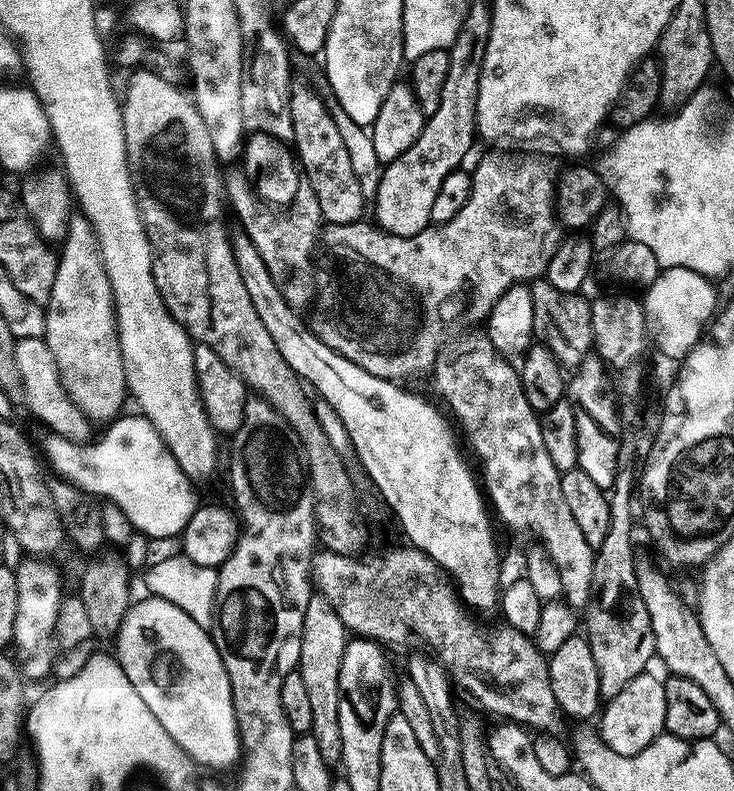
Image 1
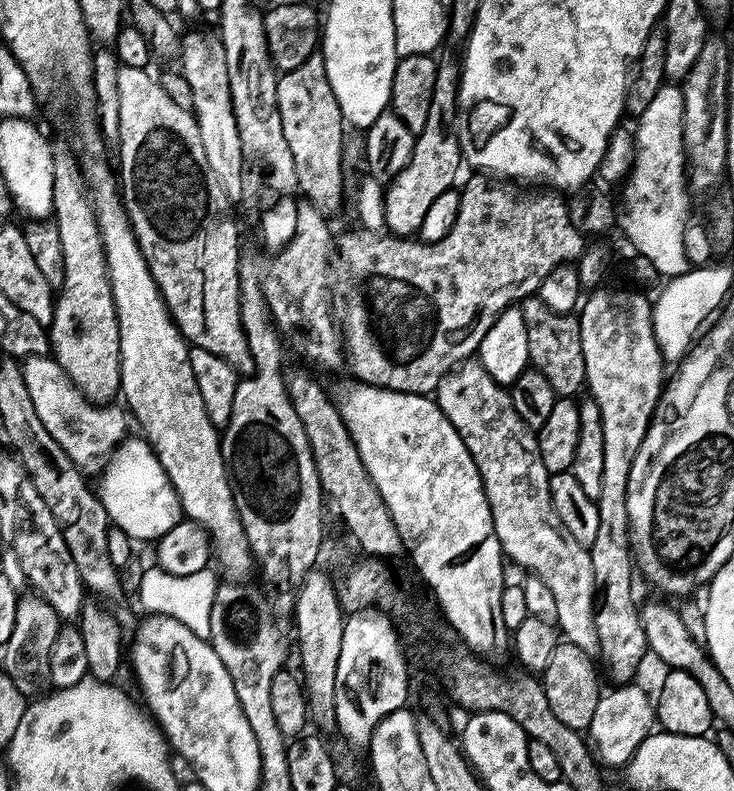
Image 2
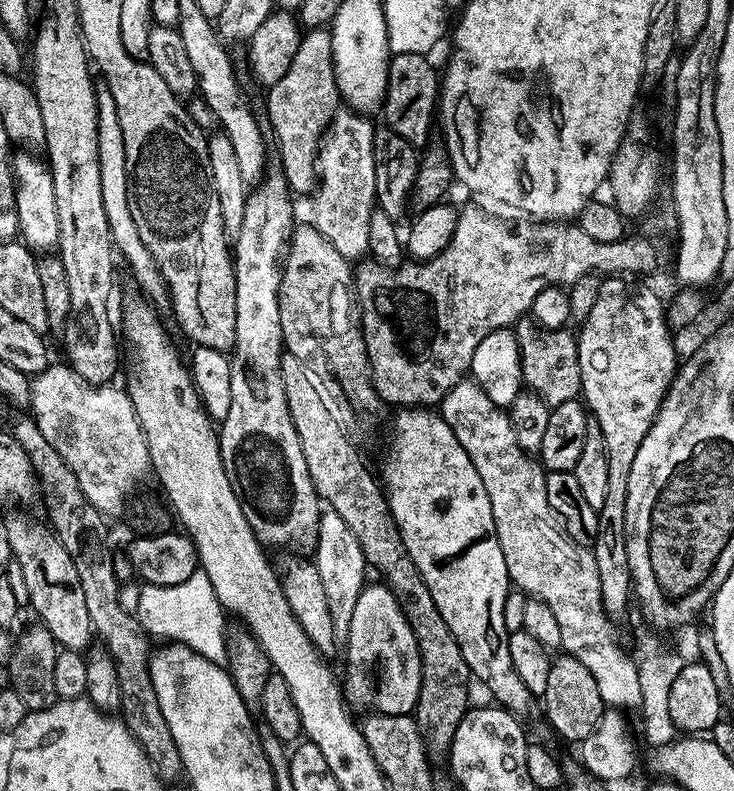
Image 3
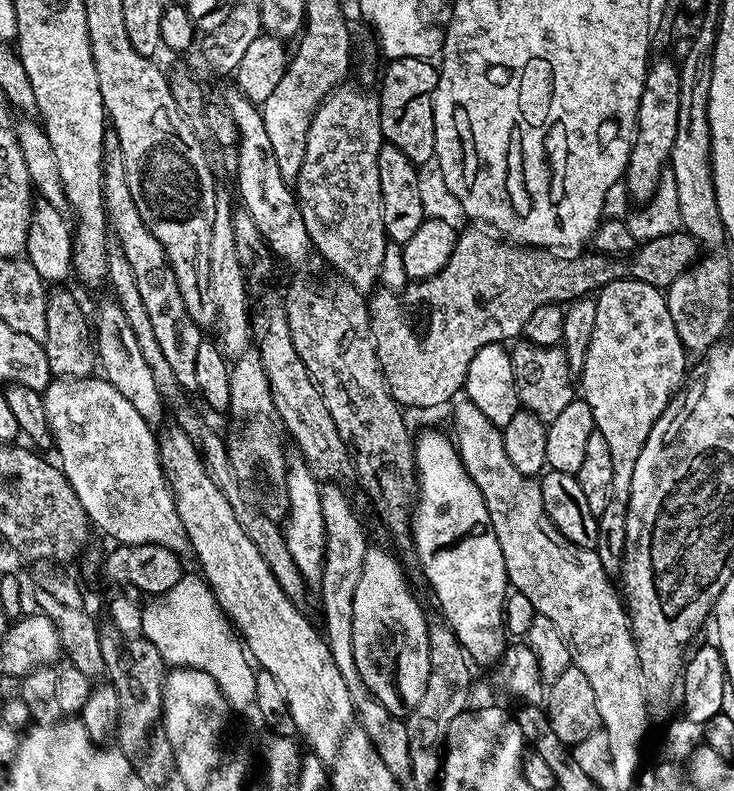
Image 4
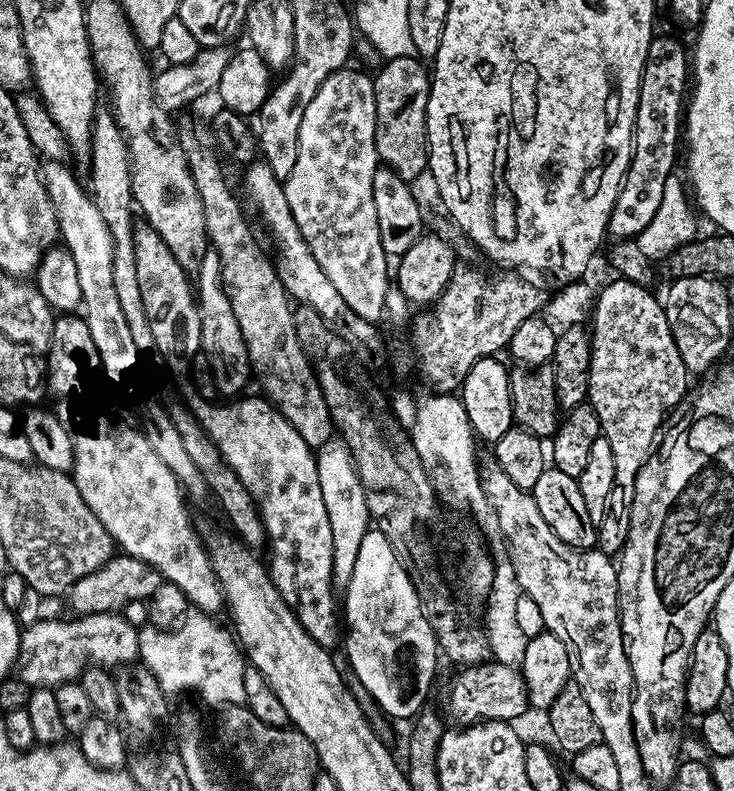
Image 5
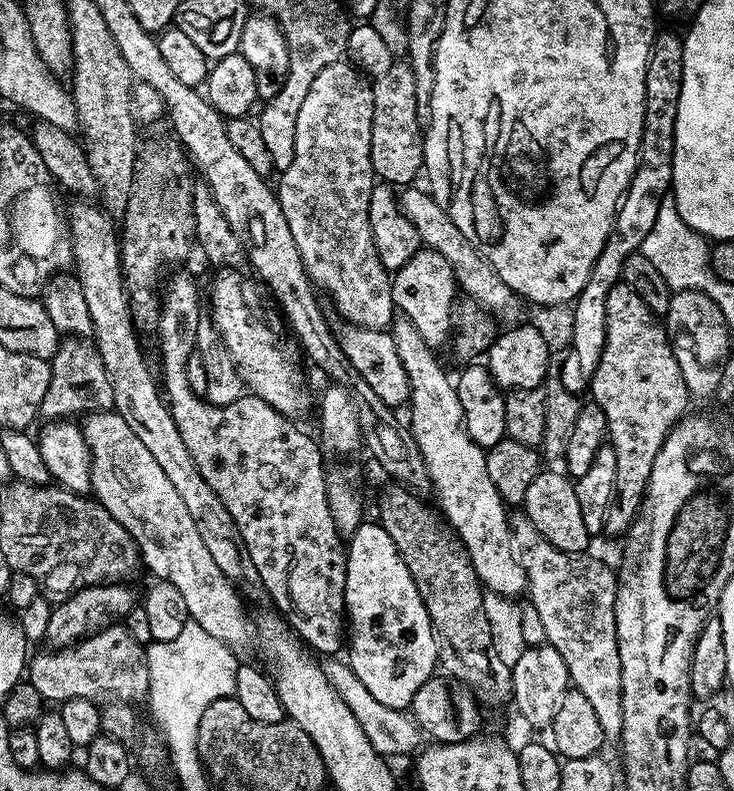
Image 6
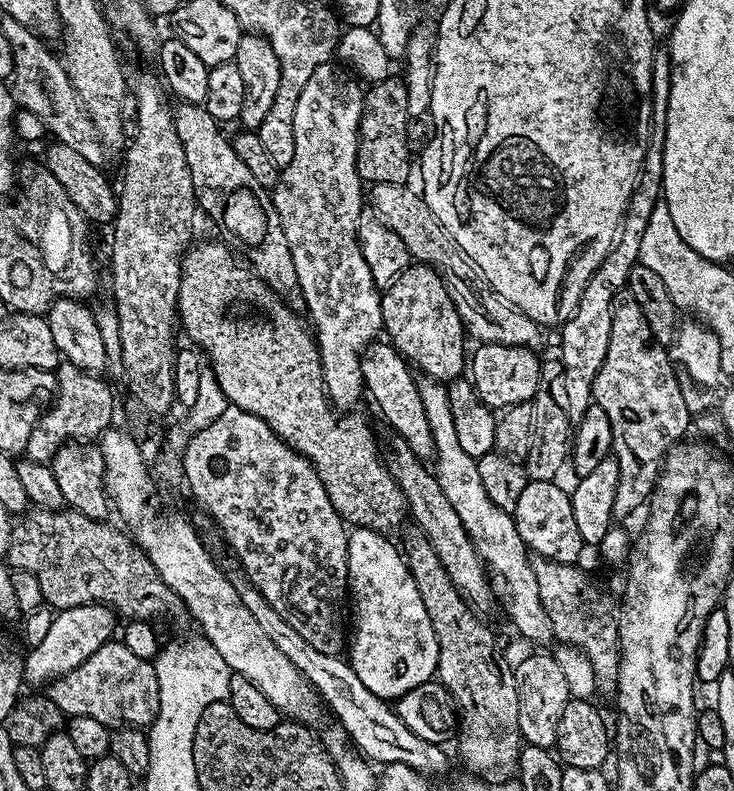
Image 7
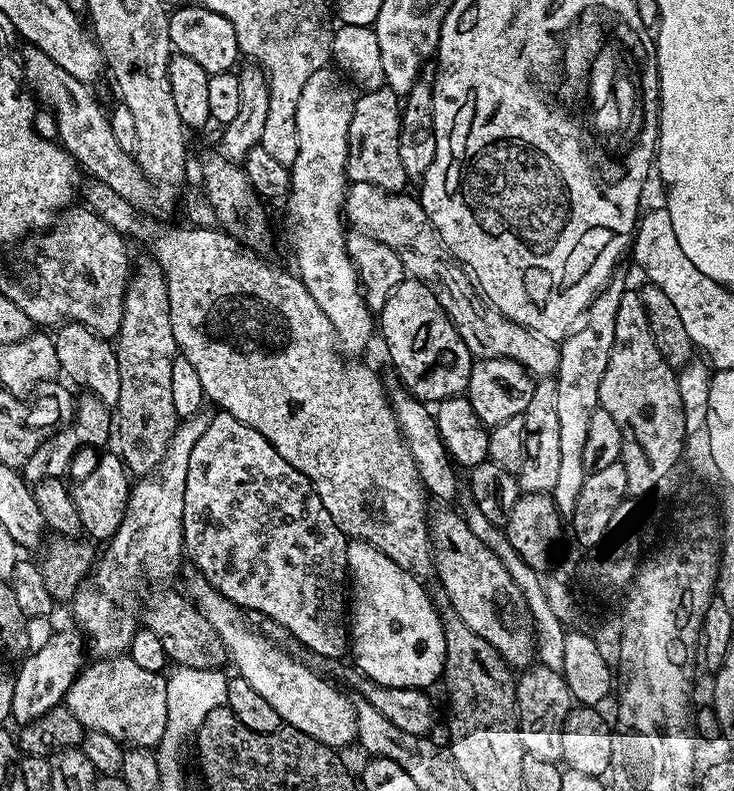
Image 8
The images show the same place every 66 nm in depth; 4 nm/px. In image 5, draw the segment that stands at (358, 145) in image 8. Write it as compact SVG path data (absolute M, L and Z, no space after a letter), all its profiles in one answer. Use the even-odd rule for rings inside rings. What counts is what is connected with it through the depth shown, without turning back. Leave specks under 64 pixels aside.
M410 55L393 60L385 59L378 71L380 73L375 73L373 79L374 101L377 102L377 154L403 180L416 182L420 175L428 172L428 95L432 89L429 69L423 59Z

